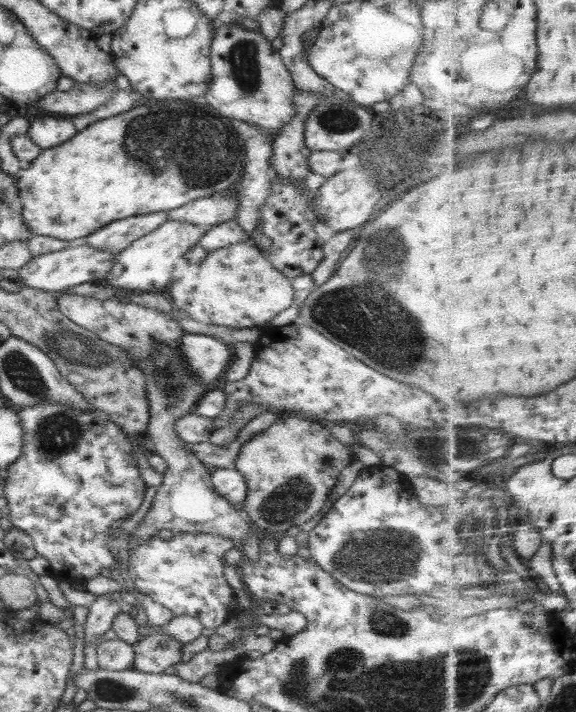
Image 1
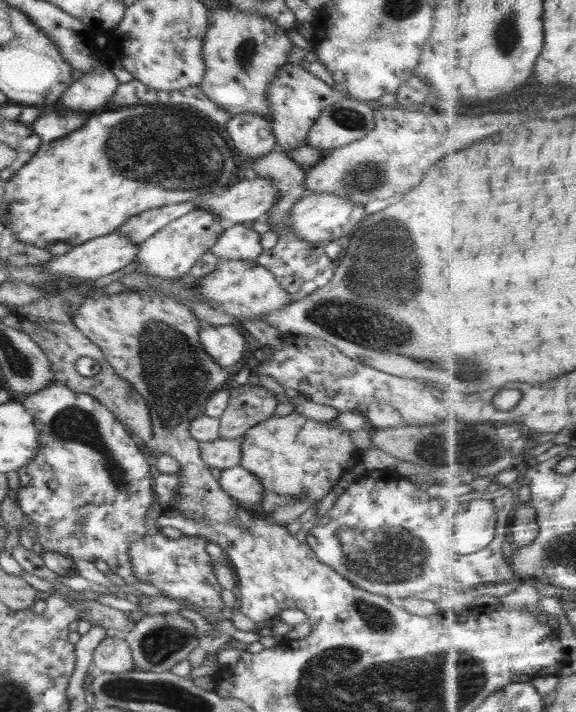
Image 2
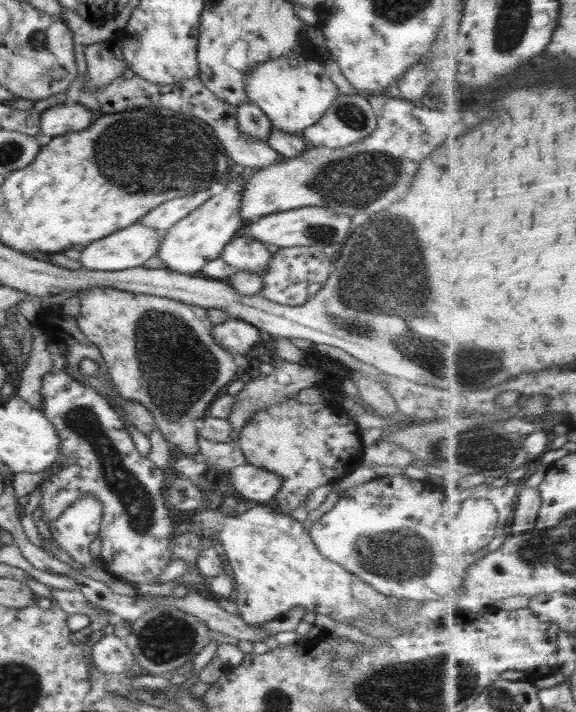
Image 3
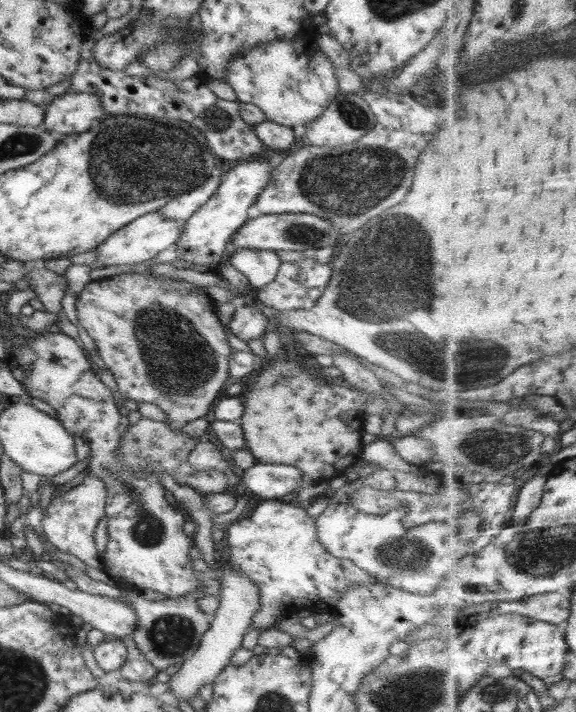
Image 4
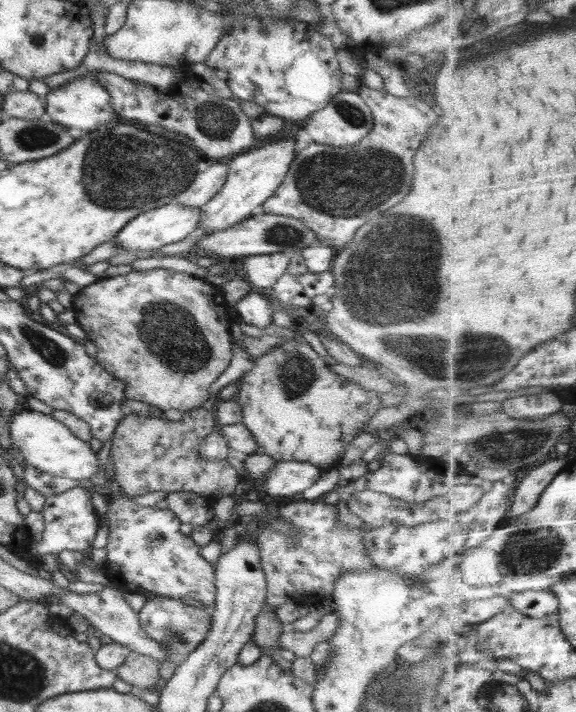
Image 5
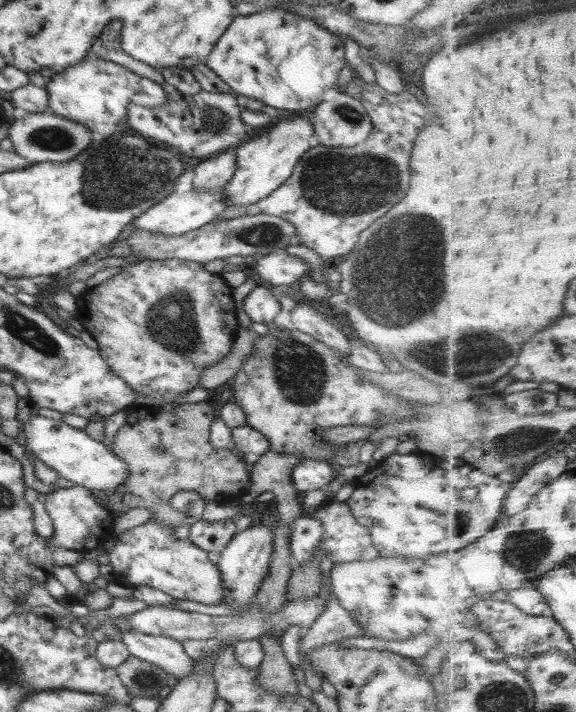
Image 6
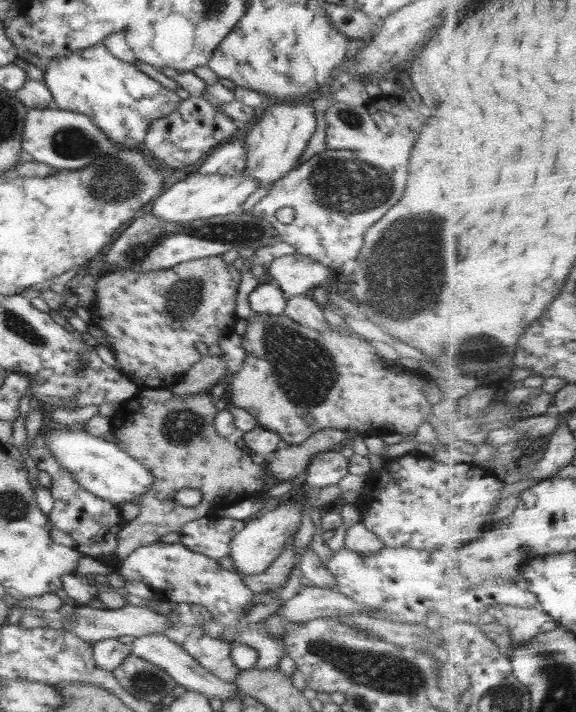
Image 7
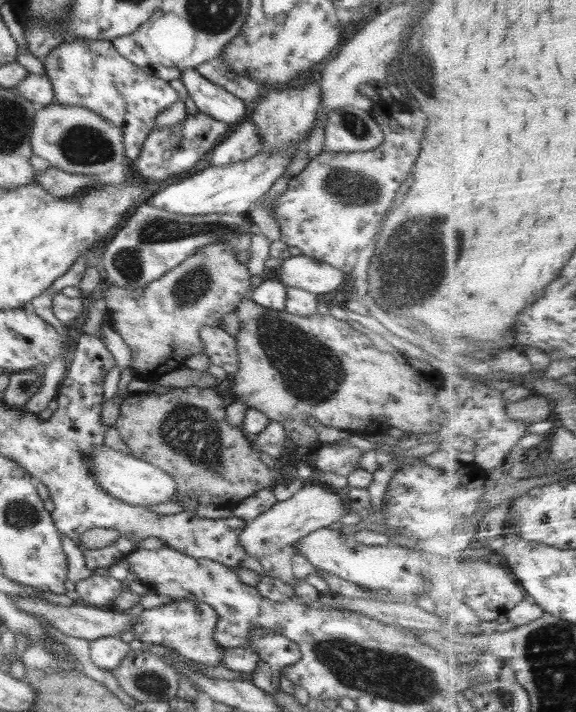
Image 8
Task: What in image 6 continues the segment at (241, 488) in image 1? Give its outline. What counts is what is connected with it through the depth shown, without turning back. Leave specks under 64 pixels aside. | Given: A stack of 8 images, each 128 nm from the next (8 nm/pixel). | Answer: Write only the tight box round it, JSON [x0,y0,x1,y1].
[291,458,339,495]

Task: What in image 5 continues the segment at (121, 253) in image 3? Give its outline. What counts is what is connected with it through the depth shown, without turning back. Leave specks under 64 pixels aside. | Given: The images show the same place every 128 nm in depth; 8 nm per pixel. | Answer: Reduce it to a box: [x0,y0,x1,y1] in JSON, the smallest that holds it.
[115,200,200,252]

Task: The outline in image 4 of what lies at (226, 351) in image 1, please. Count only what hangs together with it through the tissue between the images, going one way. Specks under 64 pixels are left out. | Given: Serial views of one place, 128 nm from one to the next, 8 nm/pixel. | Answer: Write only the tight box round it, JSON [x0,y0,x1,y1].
[227,304,271,342]

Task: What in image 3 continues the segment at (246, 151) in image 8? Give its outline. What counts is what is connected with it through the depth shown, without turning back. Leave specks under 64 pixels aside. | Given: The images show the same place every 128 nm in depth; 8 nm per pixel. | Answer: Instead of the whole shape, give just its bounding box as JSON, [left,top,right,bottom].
[139,181,225,232]

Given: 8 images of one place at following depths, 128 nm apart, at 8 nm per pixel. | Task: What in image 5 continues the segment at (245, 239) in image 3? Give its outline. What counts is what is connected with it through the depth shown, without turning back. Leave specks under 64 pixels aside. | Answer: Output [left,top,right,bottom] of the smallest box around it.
[242,252,290,292]

